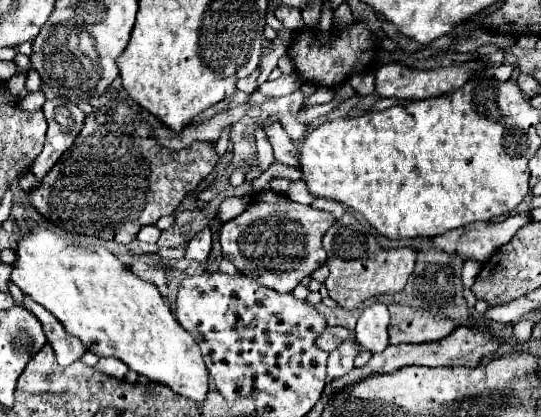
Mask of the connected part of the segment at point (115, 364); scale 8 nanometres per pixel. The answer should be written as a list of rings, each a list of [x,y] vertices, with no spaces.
[[[100,358],[96,368],[108,376],[114,376],[114,378],[124,378],[128,372],[126,364],[122,364],[122,360],[116,360],[116,358]]]

